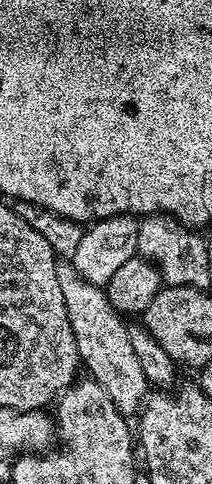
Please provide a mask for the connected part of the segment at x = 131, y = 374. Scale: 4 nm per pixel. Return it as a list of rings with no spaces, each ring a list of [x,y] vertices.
[[[61,261],[57,264],[57,276],[59,285],[63,289],[63,305],[67,307],[67,317],[71,321],[71,333],[75,333],[75,345],[81,358],[84,370],[98,383],[103,385],[107,397],[117,408],[121,410],[122,415],[129,417],[140,412],[147,396],[151,391],[151,384],[143,373],[143,368],[139,366],[139,357],[135,357],[135,348],[131,346],[131,337],[126,320],[118,315],[117,310],[107,301],[104,290],[95,285],[91,285],[82,277],[73,267],[72,262]]]

